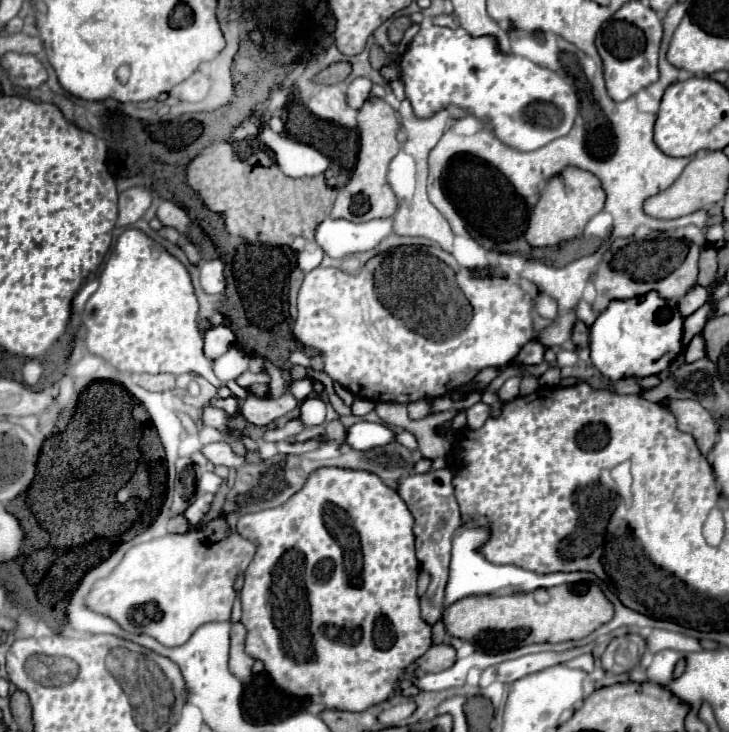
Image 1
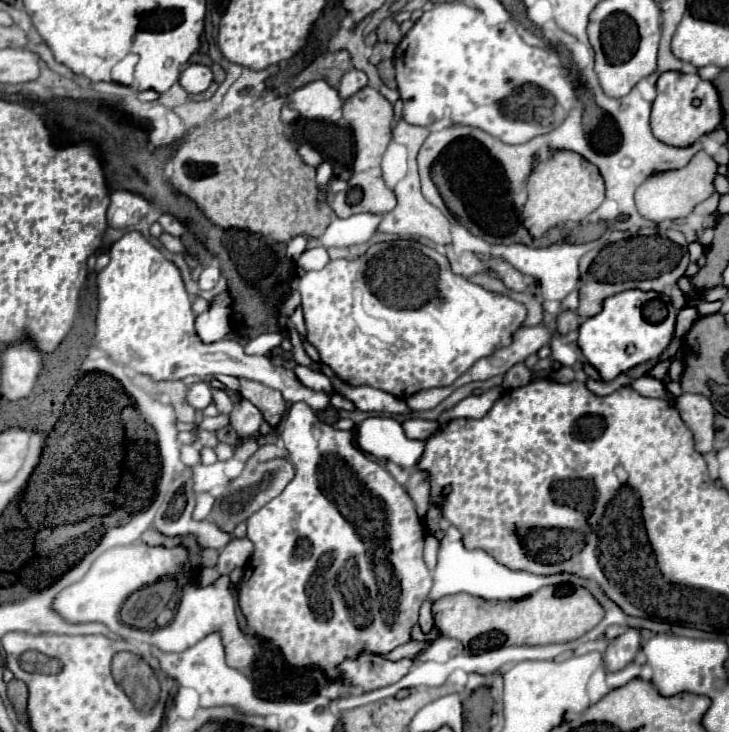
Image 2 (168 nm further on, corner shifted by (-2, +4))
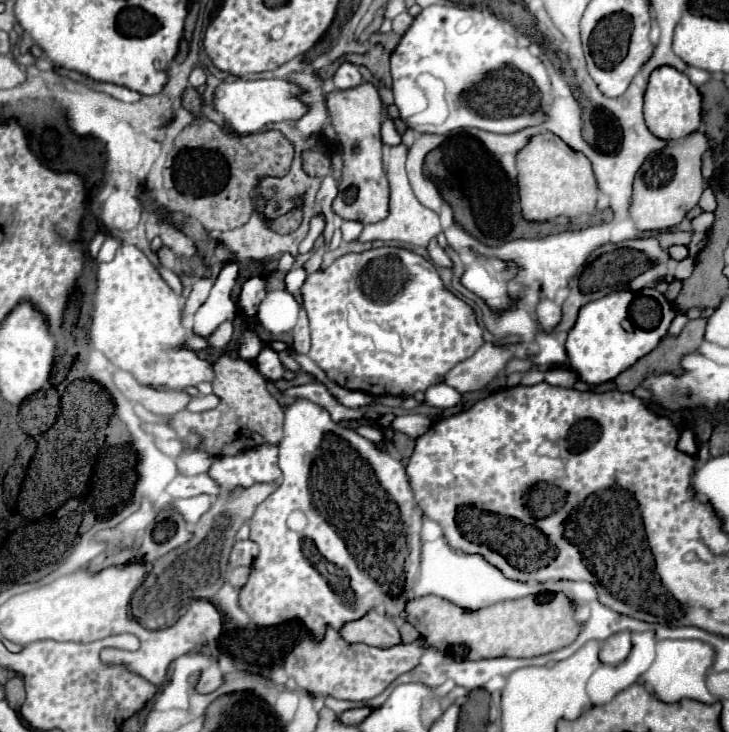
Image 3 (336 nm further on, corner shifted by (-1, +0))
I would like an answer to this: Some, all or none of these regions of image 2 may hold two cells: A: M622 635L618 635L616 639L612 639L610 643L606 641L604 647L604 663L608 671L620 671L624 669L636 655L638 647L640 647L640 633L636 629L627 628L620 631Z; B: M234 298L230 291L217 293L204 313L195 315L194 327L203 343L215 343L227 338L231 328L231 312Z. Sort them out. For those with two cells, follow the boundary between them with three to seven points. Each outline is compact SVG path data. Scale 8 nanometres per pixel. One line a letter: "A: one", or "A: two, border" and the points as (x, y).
A: one
B: one

